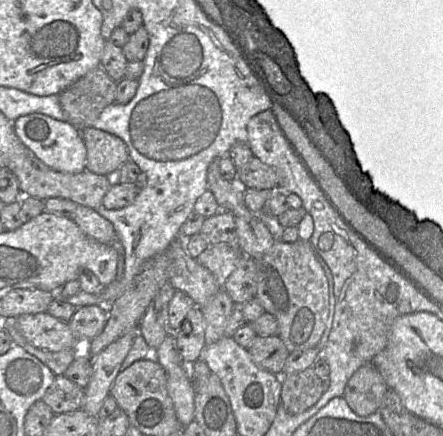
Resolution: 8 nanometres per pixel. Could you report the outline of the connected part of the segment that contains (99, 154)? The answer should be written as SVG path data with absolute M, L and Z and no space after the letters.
M93 127L81 129L80 133L87 150L85 170L114 178L118 169L129 161L128 147L118 136Z

